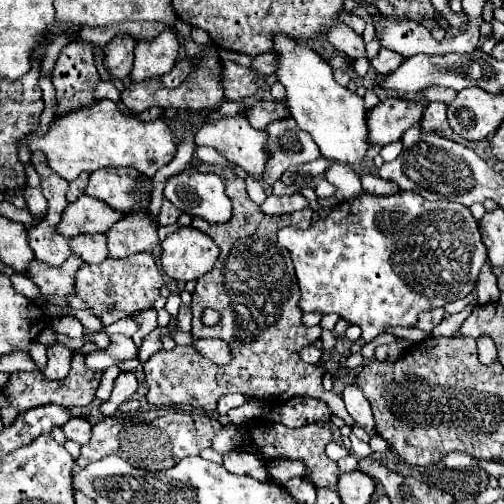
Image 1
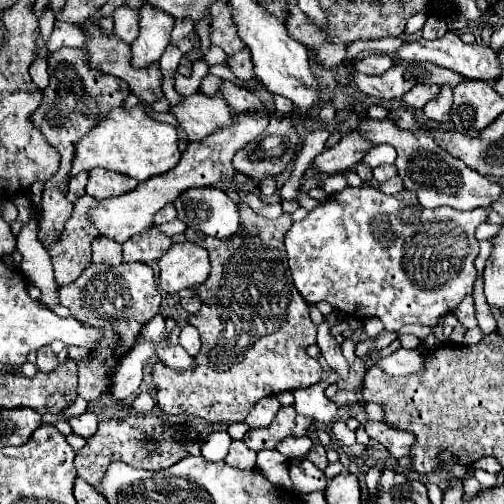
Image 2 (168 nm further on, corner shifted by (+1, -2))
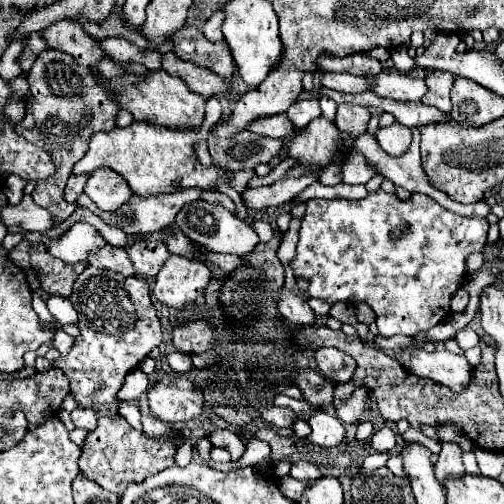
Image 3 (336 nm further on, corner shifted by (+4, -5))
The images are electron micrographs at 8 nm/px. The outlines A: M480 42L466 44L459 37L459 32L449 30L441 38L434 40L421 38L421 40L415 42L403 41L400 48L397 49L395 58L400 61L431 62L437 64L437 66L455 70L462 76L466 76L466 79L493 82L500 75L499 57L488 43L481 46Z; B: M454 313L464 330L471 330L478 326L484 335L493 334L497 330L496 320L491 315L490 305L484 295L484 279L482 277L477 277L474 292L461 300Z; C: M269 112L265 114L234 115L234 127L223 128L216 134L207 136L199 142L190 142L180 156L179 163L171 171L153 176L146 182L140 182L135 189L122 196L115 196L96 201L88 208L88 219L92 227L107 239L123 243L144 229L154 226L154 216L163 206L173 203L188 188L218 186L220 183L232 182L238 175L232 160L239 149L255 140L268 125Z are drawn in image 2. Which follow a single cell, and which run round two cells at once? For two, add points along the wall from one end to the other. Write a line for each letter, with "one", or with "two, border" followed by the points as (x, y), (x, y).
A: one
B: two, border (472, 295), (474, 310), (478, 325)
C: one

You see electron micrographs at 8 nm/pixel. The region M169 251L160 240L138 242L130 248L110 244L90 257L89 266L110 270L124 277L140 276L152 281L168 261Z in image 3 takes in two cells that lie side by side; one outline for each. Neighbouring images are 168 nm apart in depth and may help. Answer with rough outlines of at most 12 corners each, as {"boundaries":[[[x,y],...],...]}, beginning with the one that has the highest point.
{"boundaries":[[[160,240],[126,248],[137,276],[149,281],[170,257]],[[110,244],[91,255],[89,266],[137,276],[126,248]]]}

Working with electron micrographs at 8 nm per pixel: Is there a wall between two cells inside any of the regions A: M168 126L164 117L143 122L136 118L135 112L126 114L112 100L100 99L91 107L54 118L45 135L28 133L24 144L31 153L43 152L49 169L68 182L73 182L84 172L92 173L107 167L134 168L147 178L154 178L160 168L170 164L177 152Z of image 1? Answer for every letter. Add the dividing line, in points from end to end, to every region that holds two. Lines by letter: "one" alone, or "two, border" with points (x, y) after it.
A: one

